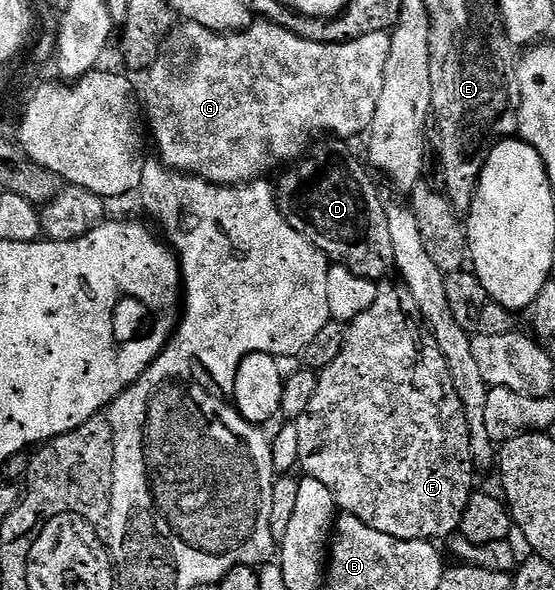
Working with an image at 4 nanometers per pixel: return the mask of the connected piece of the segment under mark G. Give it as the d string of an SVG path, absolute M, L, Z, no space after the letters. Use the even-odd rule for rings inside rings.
M265 20L251 21L245 30L232 34L218 34L215 30L204 28L195 22L182 22L175 25L168 37L162 53L150 66L146 82L146 102L144 98L144 118L148 130L154 133L154 142L158 145L157 157L173 170L184 174L193 174L195 178L207 178L218 186L237 186L261 179L269 170L277 166L285 167L303 157L302 149L306 146L310 134L326 133L338 140L350 140L353 134L365 135L376 116L376 104L380 104L380 92L384 92L384 70L390 56L389 33L364 36L361 40L352 40L348 44L316 44L308 40L300 40L292 32L280 28Z

